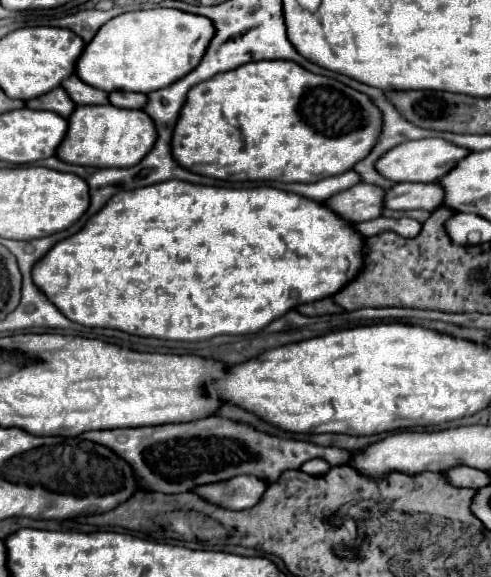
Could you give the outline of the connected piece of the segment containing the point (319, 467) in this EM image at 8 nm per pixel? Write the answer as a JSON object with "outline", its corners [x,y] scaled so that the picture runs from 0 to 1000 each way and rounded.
{"outline":[[[633,795],[633,799],[625,799],[617,809],[613,809],[613,816],[621,816],[621,820],[629,820],[629,823],[658,823],[658,820],[666,820],[670,816],[670,802],[662,802],[658,795]]]}

